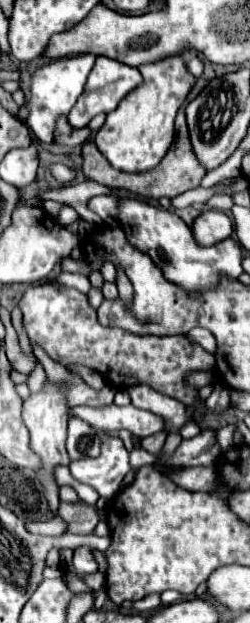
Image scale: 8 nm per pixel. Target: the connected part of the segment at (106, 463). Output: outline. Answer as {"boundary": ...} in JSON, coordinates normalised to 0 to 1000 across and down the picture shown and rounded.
{"boundary":[[[396,693],[392,701],[416,706],[400,734],[284,740],[276,754],[296,769],[368,778],[408,798],[448,801],[472,791],[496,762],[520,756],[512,724],[480,701],[424,701],[412,693]]]}

